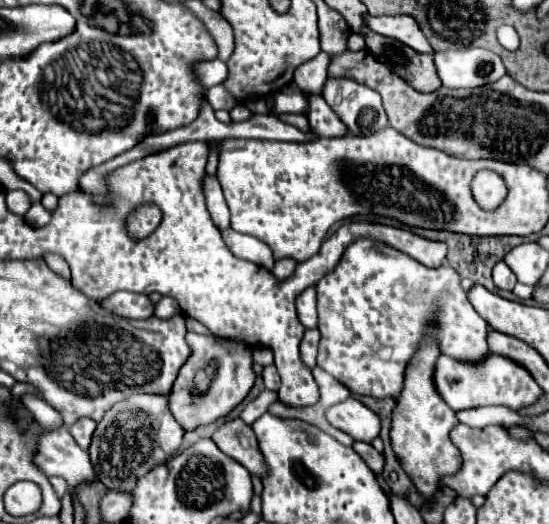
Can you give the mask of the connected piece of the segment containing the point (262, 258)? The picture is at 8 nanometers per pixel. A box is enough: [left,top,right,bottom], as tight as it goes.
[222,228,274,268]

